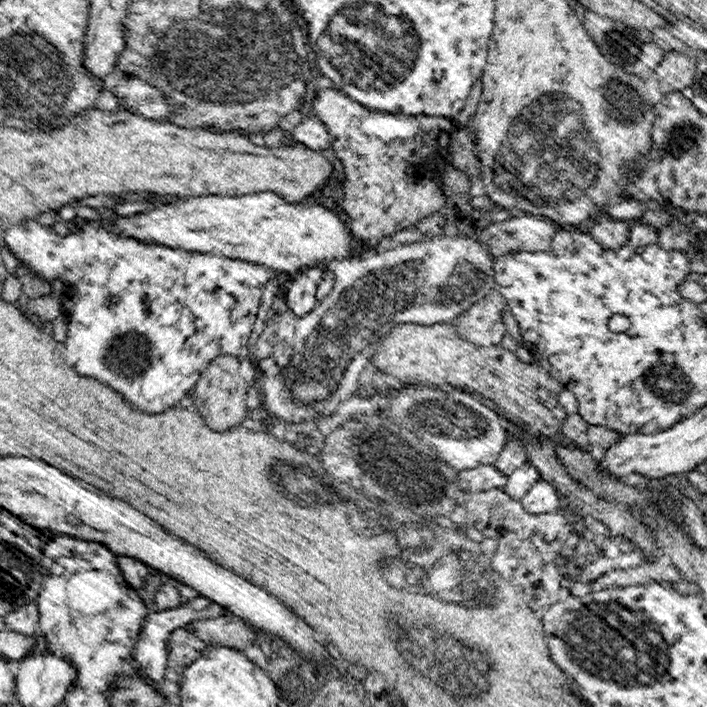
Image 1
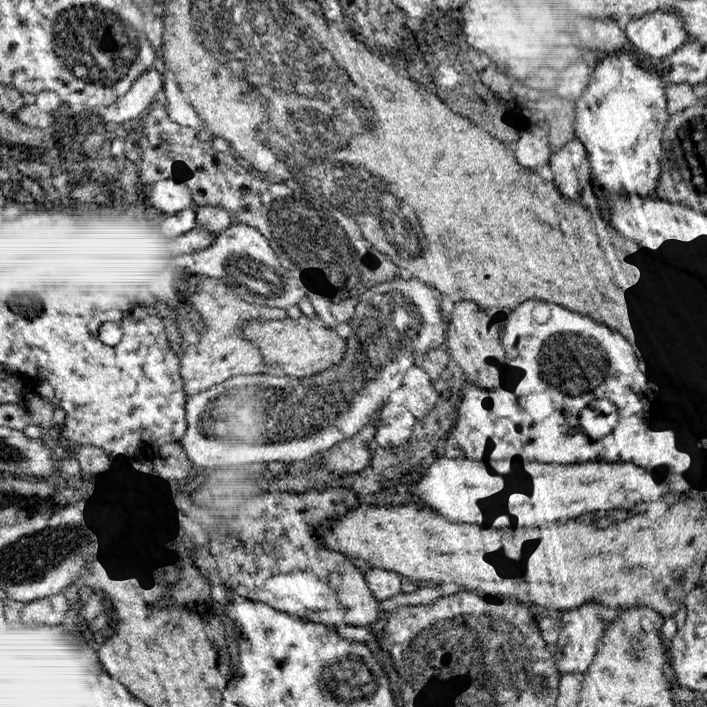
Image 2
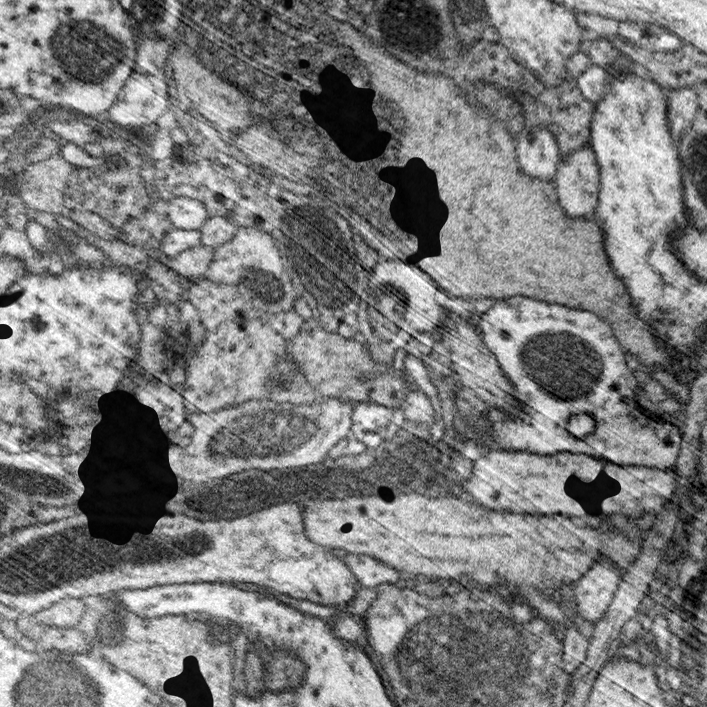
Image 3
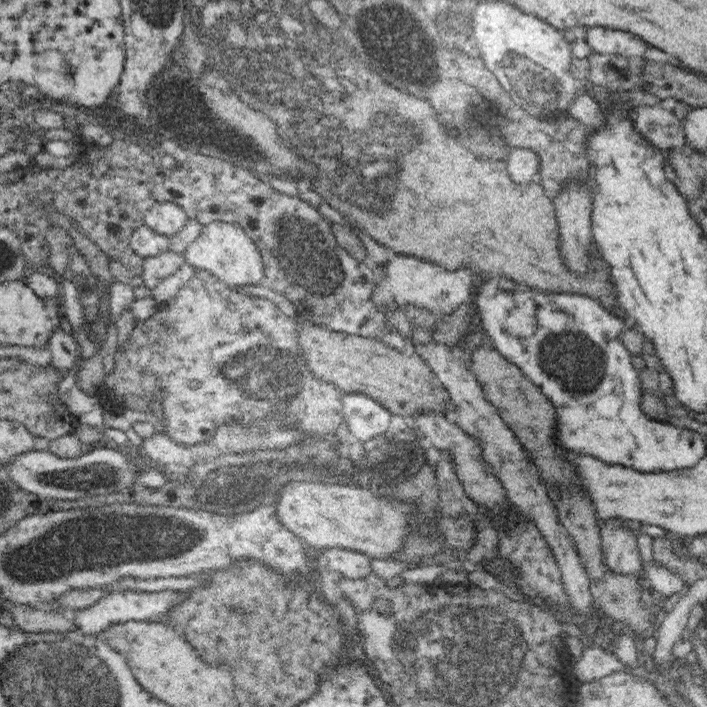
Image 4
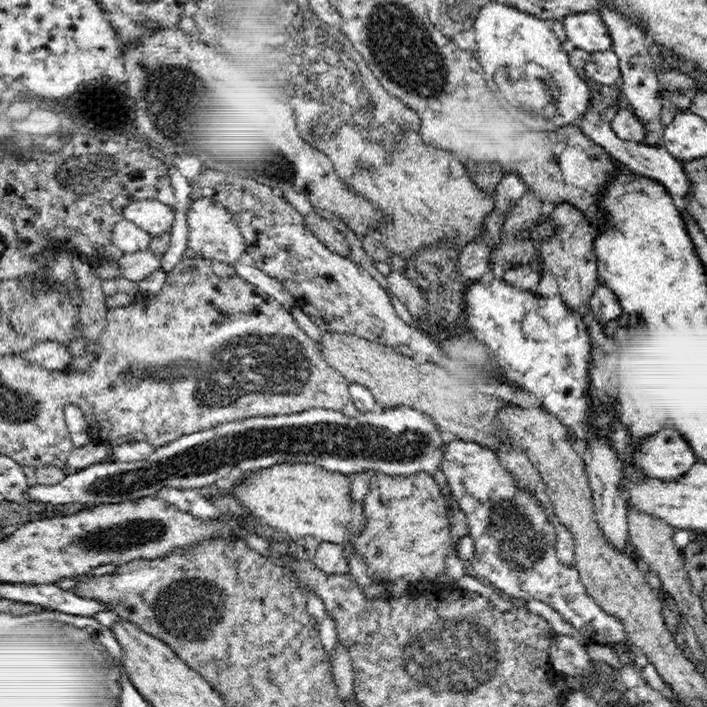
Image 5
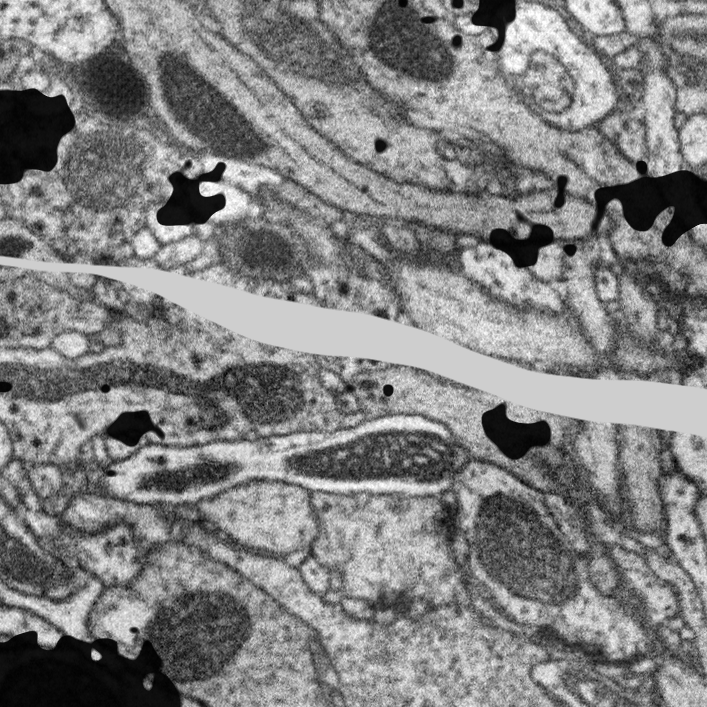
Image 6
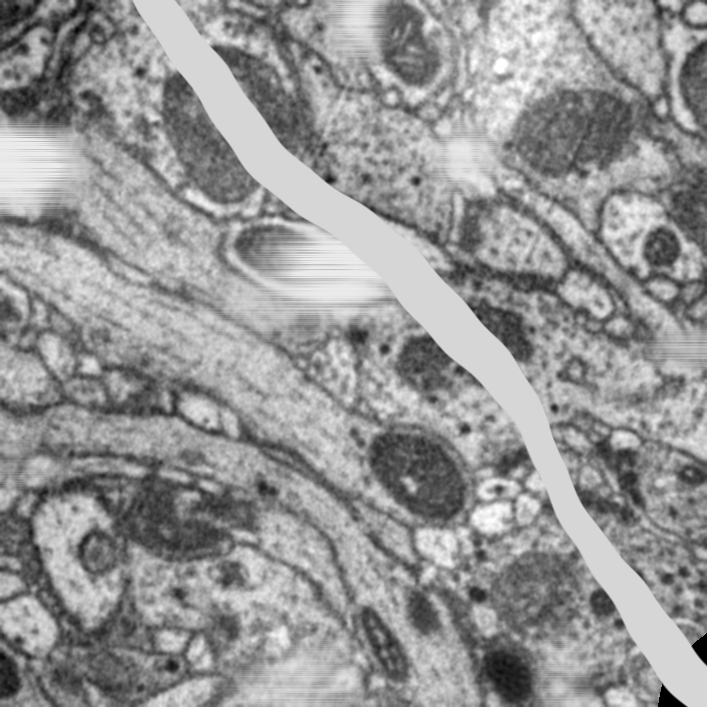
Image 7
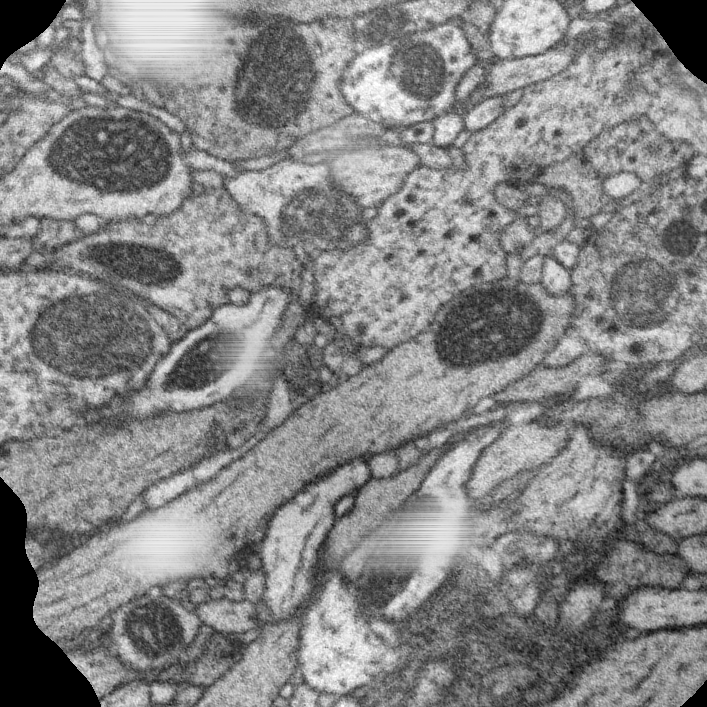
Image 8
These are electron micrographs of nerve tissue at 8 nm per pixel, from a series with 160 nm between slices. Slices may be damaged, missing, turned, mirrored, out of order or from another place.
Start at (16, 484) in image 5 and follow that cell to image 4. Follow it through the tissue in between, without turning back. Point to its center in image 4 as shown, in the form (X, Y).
(5, 438)

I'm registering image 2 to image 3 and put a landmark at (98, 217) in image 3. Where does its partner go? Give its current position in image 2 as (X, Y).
(83, 207)

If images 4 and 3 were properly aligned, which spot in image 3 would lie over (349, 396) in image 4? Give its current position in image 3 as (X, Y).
(352, 401)

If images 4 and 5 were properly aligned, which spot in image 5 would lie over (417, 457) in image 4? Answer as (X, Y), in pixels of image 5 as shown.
(419, 461)

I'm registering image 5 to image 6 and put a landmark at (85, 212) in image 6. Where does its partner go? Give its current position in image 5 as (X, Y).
(68, 211)

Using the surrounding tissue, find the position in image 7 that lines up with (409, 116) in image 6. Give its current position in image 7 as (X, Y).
(239, 558)

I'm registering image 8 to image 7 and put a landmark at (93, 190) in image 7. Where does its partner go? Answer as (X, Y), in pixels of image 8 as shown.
(92, 473)

